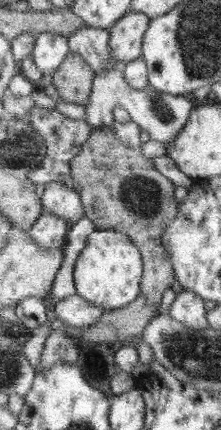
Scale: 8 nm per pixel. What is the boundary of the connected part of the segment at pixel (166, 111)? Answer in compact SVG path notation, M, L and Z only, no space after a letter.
M112 55L111 62L113 62L113 67L109 71L103 71L96 75L91 98L86 105L86 120L92 127L94 129L111 127L115 119L113 109L123 106L130 113L132 121L138 124L142 131L148 132L152 139L167 145L173 138L177 138L177 134L189 122L191 112L198 102L191 101L187 96L164 94L163 92L154 93L150 88L135 89L135 87L131 87L125 77L125 64L119 61L115 55Z

